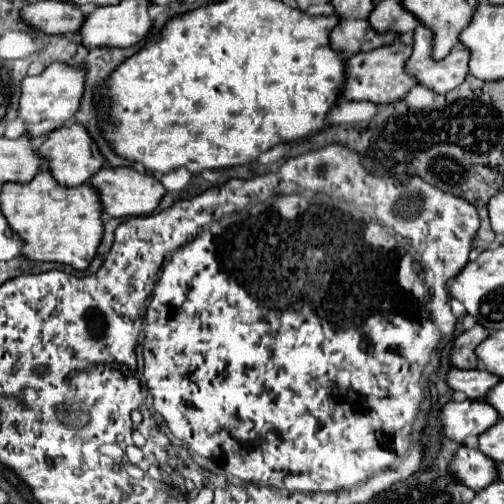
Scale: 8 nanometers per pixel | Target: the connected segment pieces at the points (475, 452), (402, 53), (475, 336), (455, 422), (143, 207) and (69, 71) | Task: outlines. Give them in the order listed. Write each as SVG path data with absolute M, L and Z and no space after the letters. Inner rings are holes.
M460 446L450 468L458 476L458 480L462 484L466 484L468 488L472 488L474 492L478 492L478 490L486 488L488 484L492 484L494 480L498 480L496 462L490 456L486 456L484 452L480 452L478 448Z
M394 42L390 46L376 48L372 52L360 52L346 60L346 74L344 74L344 90L340 90L342 100L368 100L374 104L396 102L400 100L416 82L412 76L404 72L404 60L410 56L410 48L406 44Z
M476 324L472 330L466 330L466 332L462 332L458 338L456 338L456 342L454 342L454 348L452 348L452 352L450 352L450 362L452 362L452 366L456 366L456 368L476 368L476 366L480 366L480 360L478 360L478 356L476 356L476 346L482 342L482 340L486 340L488 338L488 328L484 328L484 326L480 326L480 324Z
M486 400L448 402L442 408L442 432L454 442L464 442L466 436L482 434L498 422L498 412Z
M100 168L90 180L88 184L98 192L100 204L104 214L114 216L114 218L124 218L124 216L144 216L150 214L160 198L164 196L164 186L148 174L140 174L134 168Z
M50 64L38 76L26 76L22 80L22 96L18 102L18 118L26 124L26 134L34 140L60 128L68 118L72 118L80 106L84 92L84 70L66 64Z

